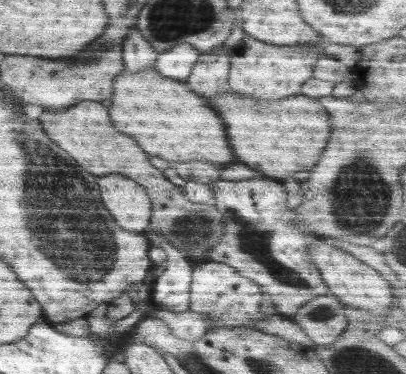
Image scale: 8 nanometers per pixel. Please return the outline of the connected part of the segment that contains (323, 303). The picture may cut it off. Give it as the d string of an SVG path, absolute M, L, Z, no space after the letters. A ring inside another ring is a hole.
M333 295L316 296L313 300L303 304L296 314L289 317L294 324L299 325L303 332L317 345L333 344L348 324L344 316L343 304Z

